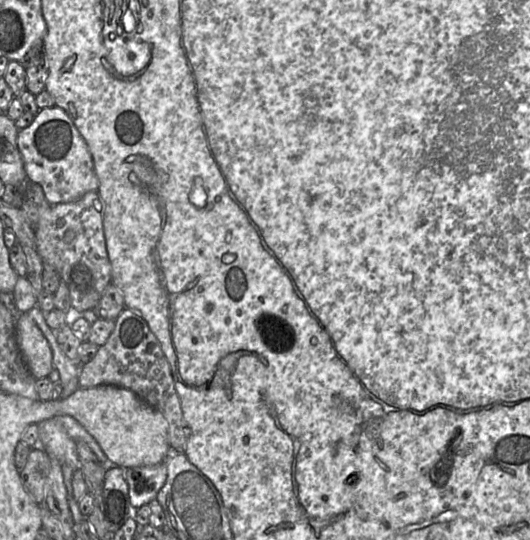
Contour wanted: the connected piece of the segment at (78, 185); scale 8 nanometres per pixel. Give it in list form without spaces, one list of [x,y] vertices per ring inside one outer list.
[[[61,107],[39,109],[31,125],[18,131],[17,146],[24,162],[27,181],[39,184],[51,205],[74,202],[90,191],[99,191],[99,178],[90,149],[72,118]]]

